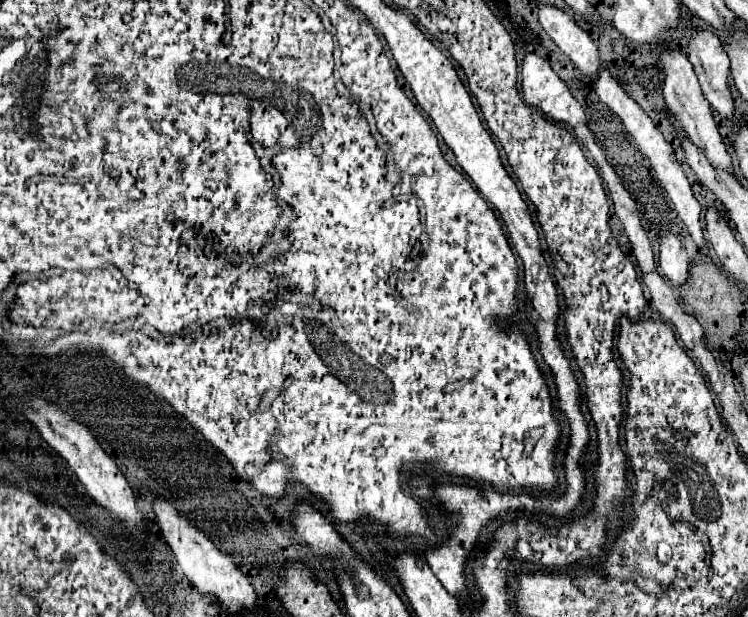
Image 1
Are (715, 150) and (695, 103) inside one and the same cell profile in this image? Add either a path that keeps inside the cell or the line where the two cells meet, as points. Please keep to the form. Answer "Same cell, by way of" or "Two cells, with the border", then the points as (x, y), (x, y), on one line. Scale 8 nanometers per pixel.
Same cell, by way of (701, 127)

